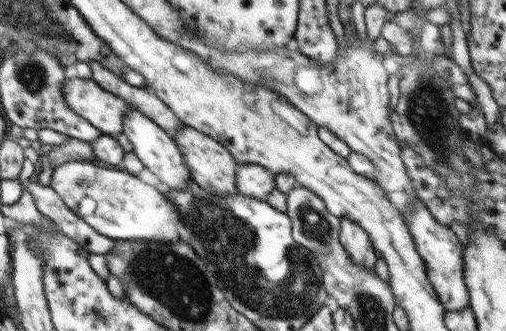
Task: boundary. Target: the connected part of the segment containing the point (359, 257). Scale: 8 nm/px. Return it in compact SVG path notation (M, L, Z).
M340 218L341 232L340 244L346 249L350 258L356 265L360 265L371 271L374 269L377 258L374 253L375 248L370 242L370 236L356 221Z

